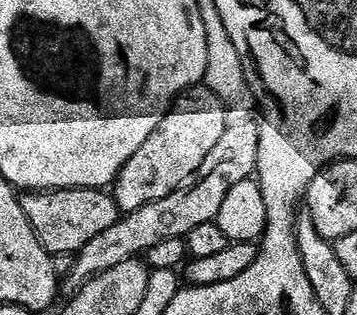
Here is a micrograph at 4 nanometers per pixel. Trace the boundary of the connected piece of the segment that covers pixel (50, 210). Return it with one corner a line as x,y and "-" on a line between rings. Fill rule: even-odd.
74,187
64,191
29,191
21,198
21,209
25,209
25,217
29,217
29,225
37,241
41,241
43,248
52,257
74,256
85,249
93,237
117,225
121,217
114,194
90,187

